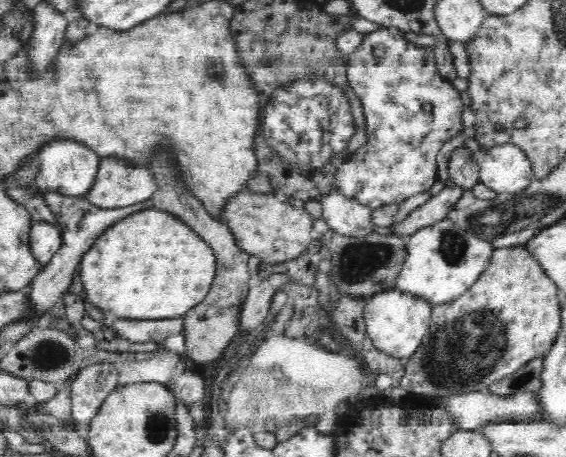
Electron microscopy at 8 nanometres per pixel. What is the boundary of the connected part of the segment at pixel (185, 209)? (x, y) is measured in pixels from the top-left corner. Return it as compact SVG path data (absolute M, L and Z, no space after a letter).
M169 153L158 155L158 159L152 159L148 168L153 173L158 189L151 197L153 207L164 210L180 218L188 227L192 227L198 237L204 240L212 249L216 258L216 276L213 279L207 296L191 311L183 316L183 329L186 333L186 347L190 360L210 363L230 344L234 335L241 330L241 312L247 293L253 282L247 272L247 263L251 257L235 245L234 236L224 221L213 218L203 203L186 189L186 185L175 167Z

